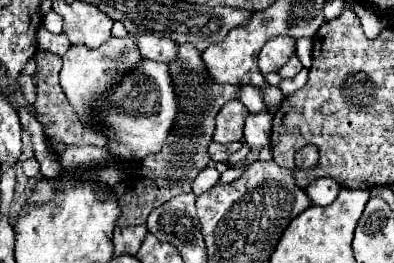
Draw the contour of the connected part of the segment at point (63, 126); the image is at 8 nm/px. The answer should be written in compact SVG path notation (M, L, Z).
M38 51L36 53L36 75L38 75L38 87L36 87L36 101L34 101L34 109L36 109L36 119L38 123L44 127L44 135L48 141L58 141L58 143L64 143L68 147L80 147L80 145L96 145L96 147L104 147L108 141L104 139L104 135L98 135L96 131L90 131L86 129L74 107L68 103L60 83L58 83L58 73L60 73L60 57L52 55L52 53L46 53L46 51Z

